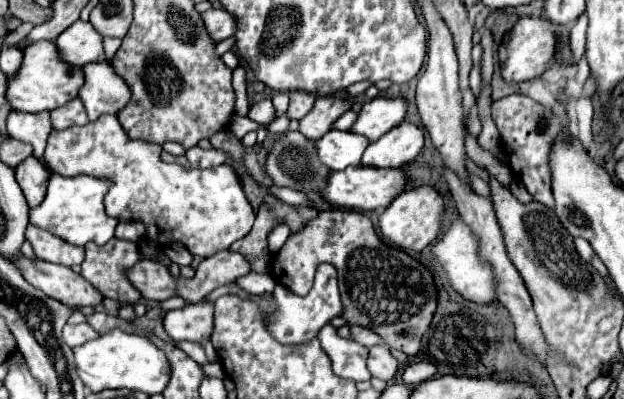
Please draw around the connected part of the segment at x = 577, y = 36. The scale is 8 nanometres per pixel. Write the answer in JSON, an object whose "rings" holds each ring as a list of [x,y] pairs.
{"rings":[[[580,17],[580,21],[574,23],[572,33],[570,33],[570,47],[574,55],[574,63],[578,63],[584,53],[584,43],[586,43],[586,25],[588,25],[588,17]]]}

